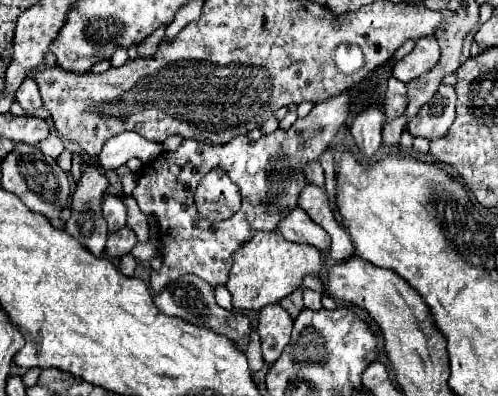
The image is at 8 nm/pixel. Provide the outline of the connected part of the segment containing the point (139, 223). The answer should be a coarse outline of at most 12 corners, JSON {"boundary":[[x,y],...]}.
{"boundary":[[132,196],[126,224],[136,232],[140,244],[148,242],[148,220]]}

